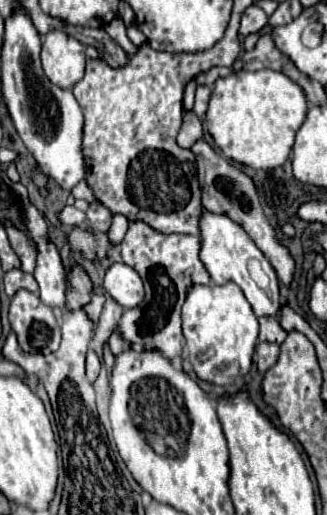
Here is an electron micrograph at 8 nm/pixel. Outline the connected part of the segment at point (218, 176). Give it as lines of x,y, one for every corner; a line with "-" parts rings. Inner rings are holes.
198,141
192,147
192,151
196,153
196,159
198,159
198,181
200,181
200,187
202,187
202,207
204,207
204,211
226,215
234,223
238,223
250,235
250,239
256,243
256,247
266,255
266,259
272,263
280,281
284,285
290,285
292,277
294,277
296,261
290,255
288,247
280,245
280,241
276,237
276,227
270,223
270,219
266,217
266,213
260,205
260,197
258,197
254,181
246,173
242,173
238,167
234,167
232,163
222,159
220,153
216,149
212,149
212,146
208,145
206,141

